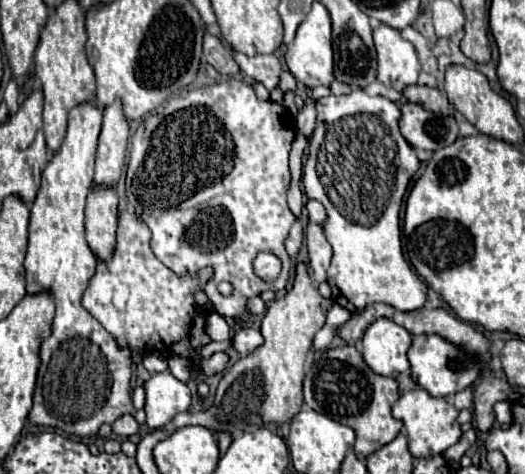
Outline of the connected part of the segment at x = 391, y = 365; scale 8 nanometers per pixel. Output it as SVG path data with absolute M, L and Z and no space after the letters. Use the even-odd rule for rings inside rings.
M377 319L363 335L363 359L377 375L397 375L409 371L407 349L411 335L391 319Z

